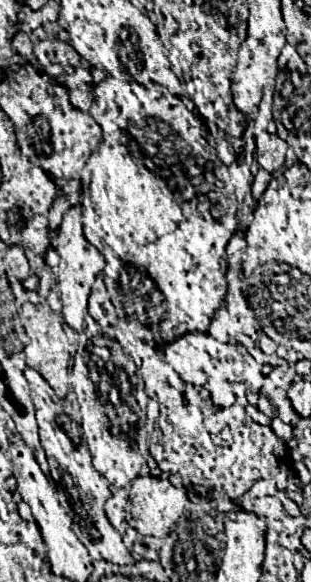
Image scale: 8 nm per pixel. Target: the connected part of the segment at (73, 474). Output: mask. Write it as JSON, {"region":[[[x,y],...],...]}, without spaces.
{"region":[[[27,369],[25,377],[27,377],[29,387],[33,391],[33,405],[35,405],[35,411],[37,411],[39,437],[41,437],[41,445],[43,445],[43,451],[45,451],[47,461],[49,461],[51,479],[55,481],[55,485],[59,489],[63,489],[67,493],[69,517],[85,533],[85,535],[79,535],[79,537],[83,537],[83,545],[87,547],[89,555],[95,561],[103,559],[103,561],[109,561],[113,565],[133,563],[133,557],[129,555],[129,551],[123,545],[121,531],[117,531],[109,523],[109,519],[105,517],[103,505],[111,497],[111,491],[109,491],[107,479],[101,473],[97,473],[97,469],[93,469],[93,465],[91,465],[91,457],[89,457],[89,451],[87,451],[85,437],[83,437],[81,421],[75,421],[65,411],[65,401],[57,399],[53,389],[45,383],[45,379],[37,371]]]}

